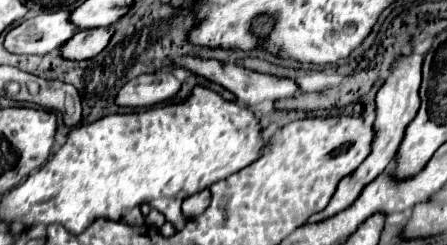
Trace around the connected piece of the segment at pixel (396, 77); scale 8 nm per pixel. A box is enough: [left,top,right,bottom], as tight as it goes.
[310,54,422,222]

